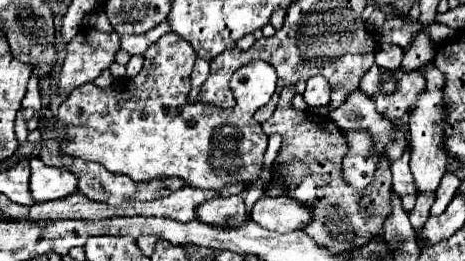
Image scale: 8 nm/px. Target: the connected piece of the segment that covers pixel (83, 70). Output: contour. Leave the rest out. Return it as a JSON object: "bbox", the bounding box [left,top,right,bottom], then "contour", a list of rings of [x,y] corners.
{"bbox":[55,29,119,99],"contour":[[[81,29],[67,45],[67,57],[57,77],[55,93],[65,99],[73,89],[93,81],[113,63],[119,51],[119,35],[97,29]]]}

